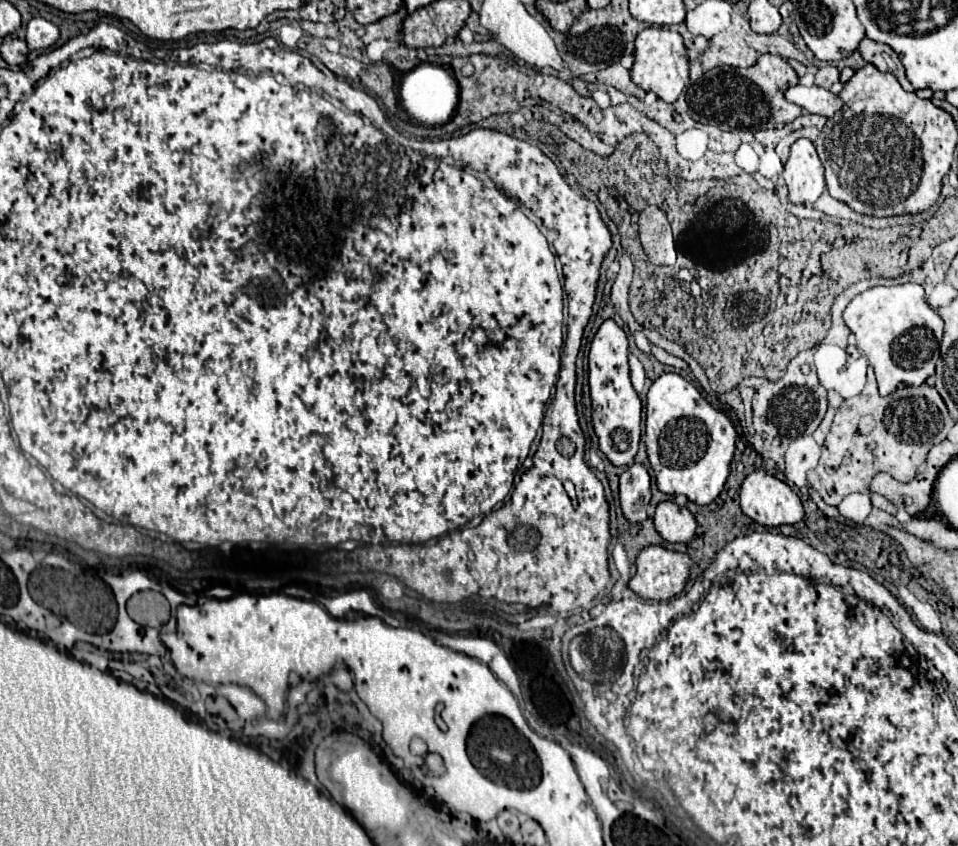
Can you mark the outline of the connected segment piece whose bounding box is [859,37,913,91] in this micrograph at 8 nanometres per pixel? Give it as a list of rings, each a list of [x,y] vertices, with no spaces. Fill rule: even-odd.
[[[865,37],[865,39],[859,43],[859,53],[861,53],[861,57],[863,57],[867,63],[875,65],[879,71],[891,71],[891,73],[899,71],[899,79],[901,79],[903,87],[905,87],[907,91],[913,91],[913,87],[907,83],[907,79],[905,79],[905,75],[903,75],[903,65],[901,65],[897,53],[895,53],[889,45],[875,43],[875,41],[871,41],[871,39]]]

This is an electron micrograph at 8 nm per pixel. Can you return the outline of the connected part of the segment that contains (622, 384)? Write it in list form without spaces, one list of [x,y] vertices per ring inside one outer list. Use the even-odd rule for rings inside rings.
[[[607,319],[595,333],[589,349],[589,391],[591,391],[591,417],[593,431],[599,441],[601,453],[615,465],[627,467],[633,463],[633,457],[639,447],[641,433],[641,399],[635,393],[629,379],[627,365],[627,335],[613,321]]]

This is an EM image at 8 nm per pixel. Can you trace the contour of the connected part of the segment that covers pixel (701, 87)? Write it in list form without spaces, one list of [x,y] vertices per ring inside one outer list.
[[[761,55],[761,59],[757,59],[757,63],[753,67],[747,67],[747,69],[717,67],[717,69],[703,73],[695,83],[691,83],[687,87],[689,115],[697,123],[707,121],[709,125],[715,125],[723,131],[733,131],[733,127],[745,129],[745,131],[759,131],[759,129],[771,129],[771,127],[781,129],[783,125],[791,123],[795,117],[801,115],[801,109],[783,97],[783,93],[795,83],[797,83],[797,73],[779,55]]]

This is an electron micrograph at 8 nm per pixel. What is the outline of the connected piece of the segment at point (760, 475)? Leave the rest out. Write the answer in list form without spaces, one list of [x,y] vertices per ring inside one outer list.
[[[757,469],[745,477],[741,491],[739,491],[739,503],[741,503],[743,515],[747,515],[749,519],[753,519],[755,523],[761,523],[765,527],[793,525],[803,519],[803,505],[797,497],[797,493],[787,483],[779,481],[777,477],[765,473],[761,469]]]

